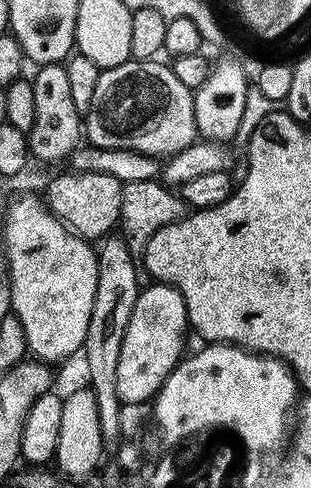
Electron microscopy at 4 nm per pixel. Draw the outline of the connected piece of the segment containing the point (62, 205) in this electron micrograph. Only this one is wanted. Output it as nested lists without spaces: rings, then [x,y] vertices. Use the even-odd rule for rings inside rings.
[[[66,172],[57,174],[48,183],[45,196],[47,208],[77,236],[84,239],[106,238],[120,224],[123,182],[104,173]]]

